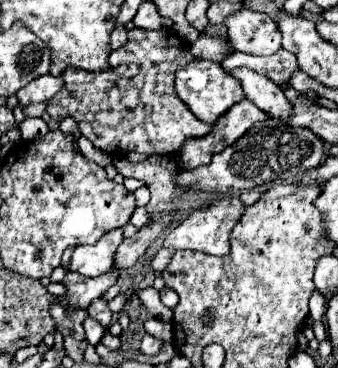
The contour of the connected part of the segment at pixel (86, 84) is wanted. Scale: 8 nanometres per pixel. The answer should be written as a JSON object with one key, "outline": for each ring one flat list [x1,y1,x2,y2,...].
{"outline":[[132,29,128,31,126,45,110,53,110,67,112,67,110,71,90,73,84,69,64,69,62,73,64,89,50,99,46,111,58,123,66,117,74,117,74,121,80,125,80,133,86,139,90,139,96,149,106,151,112,157,124,157,132,151,144,155,152,153,176,155,186,139,204,137,212,129,212,125,196,119,194,113,180,101,180,97,174,91,174,73,194,59,196,57,192,55,188,43,182,41,170,29,158,29,158,31]]}

